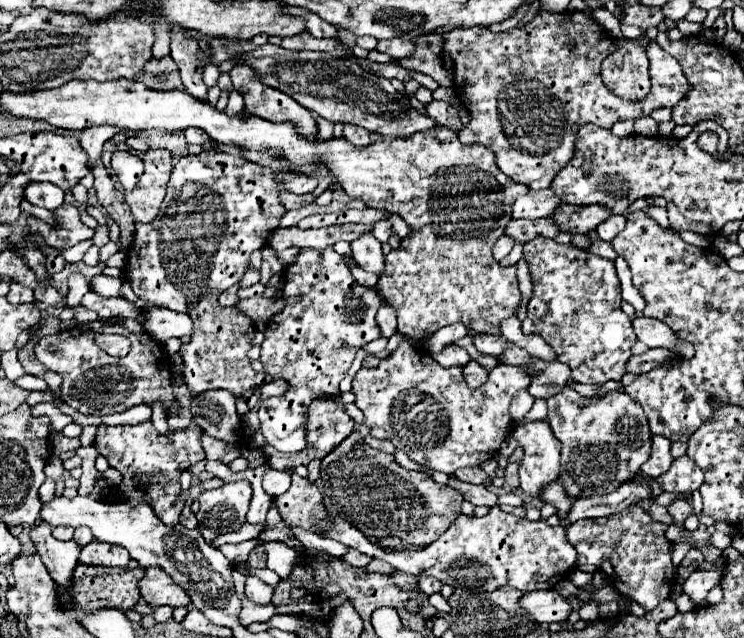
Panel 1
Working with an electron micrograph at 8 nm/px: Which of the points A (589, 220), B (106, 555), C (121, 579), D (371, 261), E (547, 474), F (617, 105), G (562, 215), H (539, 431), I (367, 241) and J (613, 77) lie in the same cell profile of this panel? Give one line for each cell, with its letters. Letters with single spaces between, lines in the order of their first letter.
A G
B
C
D I
E H
F
J

